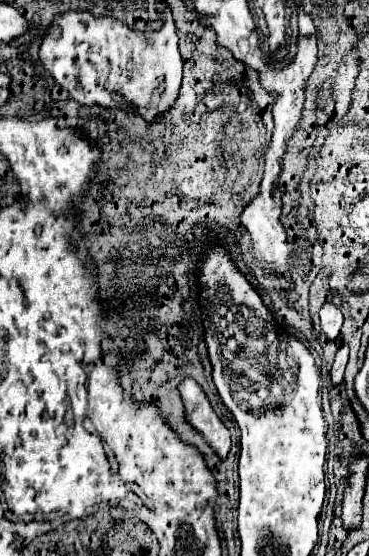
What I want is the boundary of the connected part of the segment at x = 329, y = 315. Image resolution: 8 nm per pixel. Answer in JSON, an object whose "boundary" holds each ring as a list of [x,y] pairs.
{"boundary":[[[324,304],[320,308],[320,324],[322,324],[322,332],[326,334],[326,338],[336,340],[342,328],[342,312],[334,304]]]}

